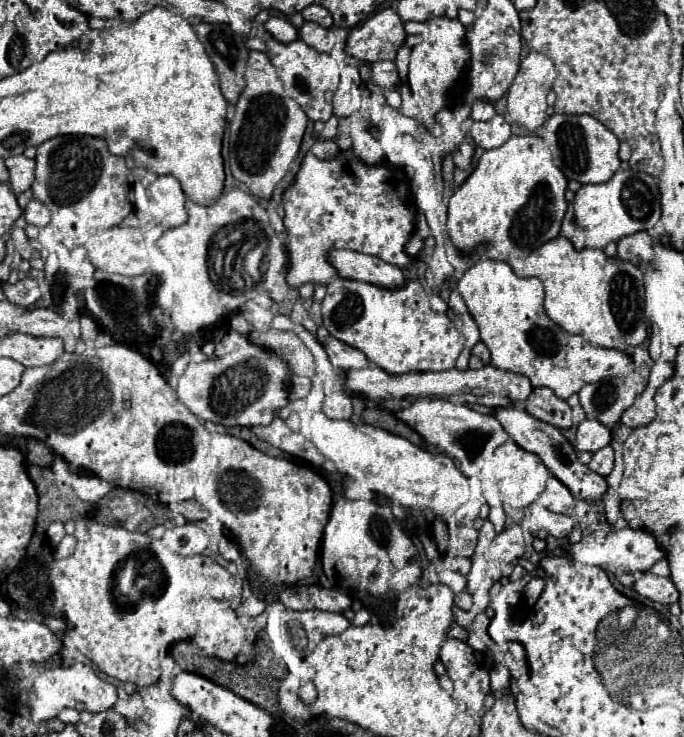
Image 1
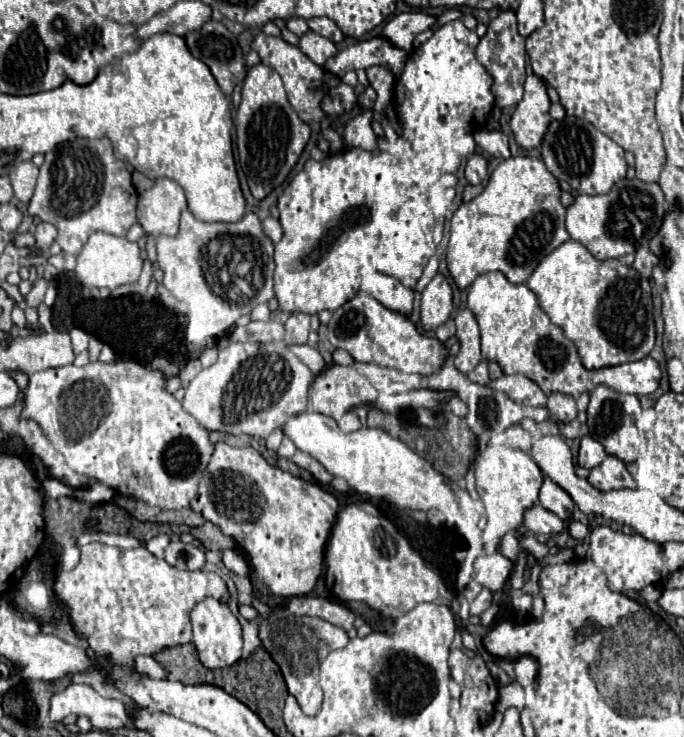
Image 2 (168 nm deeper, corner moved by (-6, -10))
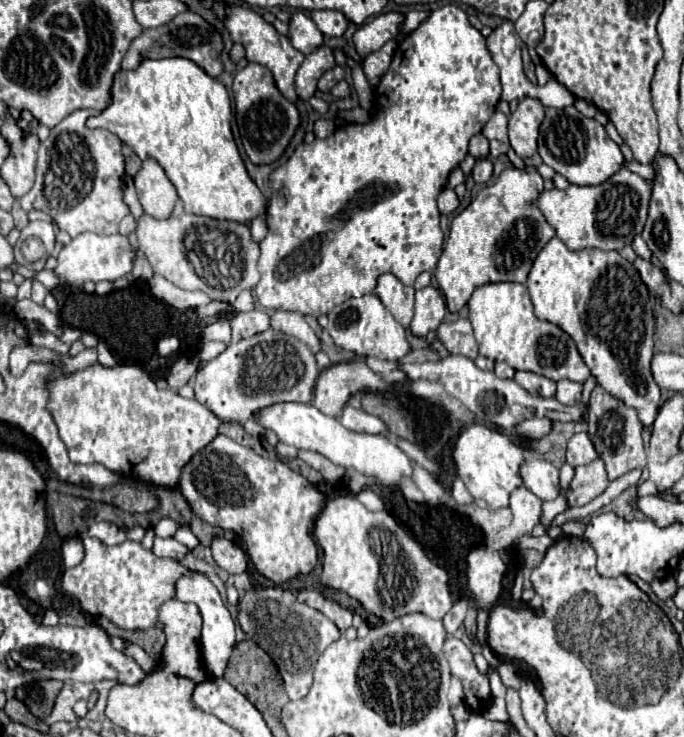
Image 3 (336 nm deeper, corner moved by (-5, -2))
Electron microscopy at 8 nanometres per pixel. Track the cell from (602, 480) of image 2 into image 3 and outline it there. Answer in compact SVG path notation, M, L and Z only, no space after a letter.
M597 458L591 464L577 466L575 476L573 476L569 490L567 490L567 504L569 506L585 506L593 498L603 494L607 486L609 486L609 480L607 480L603 460Z

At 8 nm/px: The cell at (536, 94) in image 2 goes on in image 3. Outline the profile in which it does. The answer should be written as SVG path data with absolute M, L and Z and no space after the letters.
M525 98L509 118L509 144L521 158L537 152L539 124L545 118L545 108L537 98Z

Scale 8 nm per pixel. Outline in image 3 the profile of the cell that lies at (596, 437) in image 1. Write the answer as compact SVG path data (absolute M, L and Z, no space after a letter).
M585 432L575 434L569 442L567 442L567 464L581 466L581 464L589 464L597 460L597 452L589 440L589 436Z

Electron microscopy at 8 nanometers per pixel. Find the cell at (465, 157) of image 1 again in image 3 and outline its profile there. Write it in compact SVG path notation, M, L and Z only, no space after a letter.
M477 160L471 176L473 176L473 180L475 180L477 184L489 182L489 178L493 176L493 164L491 164L489 160Z

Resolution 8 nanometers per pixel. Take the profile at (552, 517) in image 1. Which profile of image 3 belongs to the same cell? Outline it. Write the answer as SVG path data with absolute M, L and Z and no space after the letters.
M525 486L515 488L515 492L511 492L509 496L509 508L513 512L513 522L509 528L503 530L501 540L499 540L499 548L507 548L511 546L519 536L525 536L533 530L535 524L539 524L539 516L541 516L541 500L529 492Z

